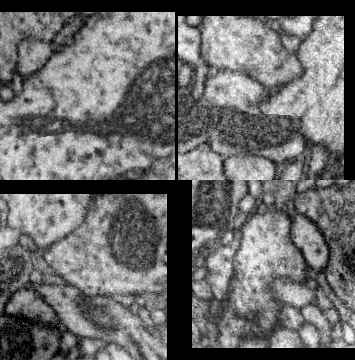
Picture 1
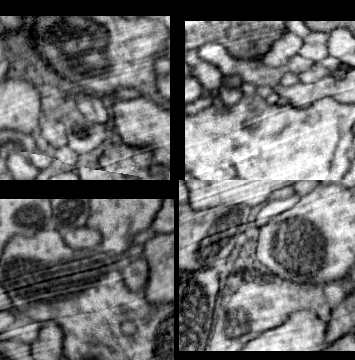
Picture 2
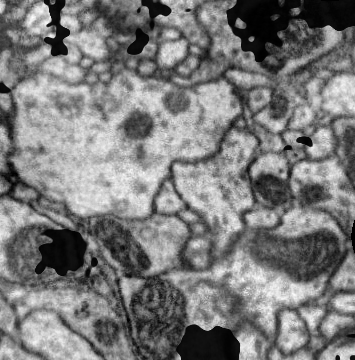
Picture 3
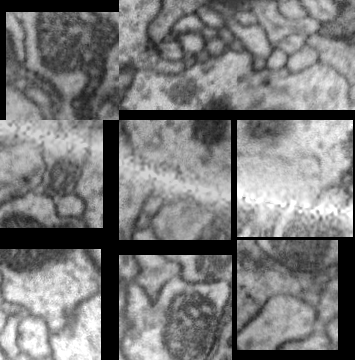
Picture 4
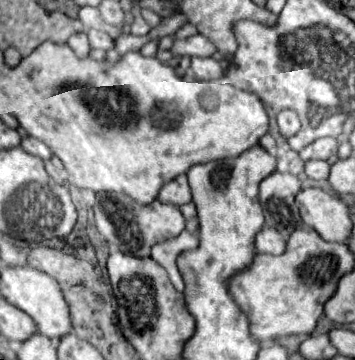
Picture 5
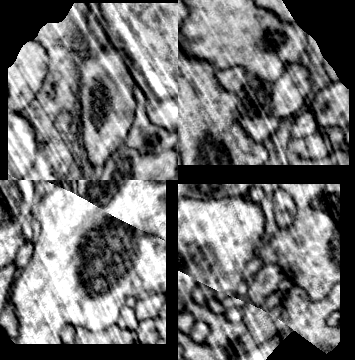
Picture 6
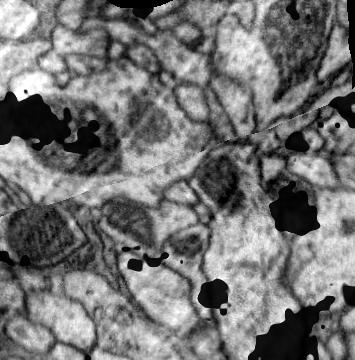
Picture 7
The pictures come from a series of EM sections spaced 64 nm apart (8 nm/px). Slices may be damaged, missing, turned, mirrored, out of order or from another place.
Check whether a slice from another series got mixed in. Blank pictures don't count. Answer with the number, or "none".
1

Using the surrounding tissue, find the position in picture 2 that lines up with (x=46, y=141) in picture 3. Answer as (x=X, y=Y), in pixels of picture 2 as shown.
(x=323, y=156)

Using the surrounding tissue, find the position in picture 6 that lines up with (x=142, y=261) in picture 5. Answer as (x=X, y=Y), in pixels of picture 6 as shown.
(x=120, y=136)

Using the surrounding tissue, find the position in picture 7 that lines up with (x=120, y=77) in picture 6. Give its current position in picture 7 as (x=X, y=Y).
(x=198, y=311)

